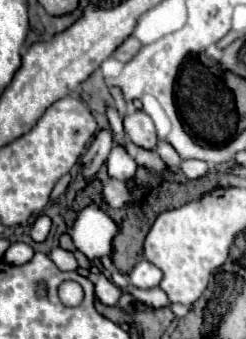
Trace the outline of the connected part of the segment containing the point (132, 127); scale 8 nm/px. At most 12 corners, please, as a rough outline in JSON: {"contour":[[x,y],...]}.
{"contour":[[143,110],[123,118],[129,140],[155,150],[159,138]]}

